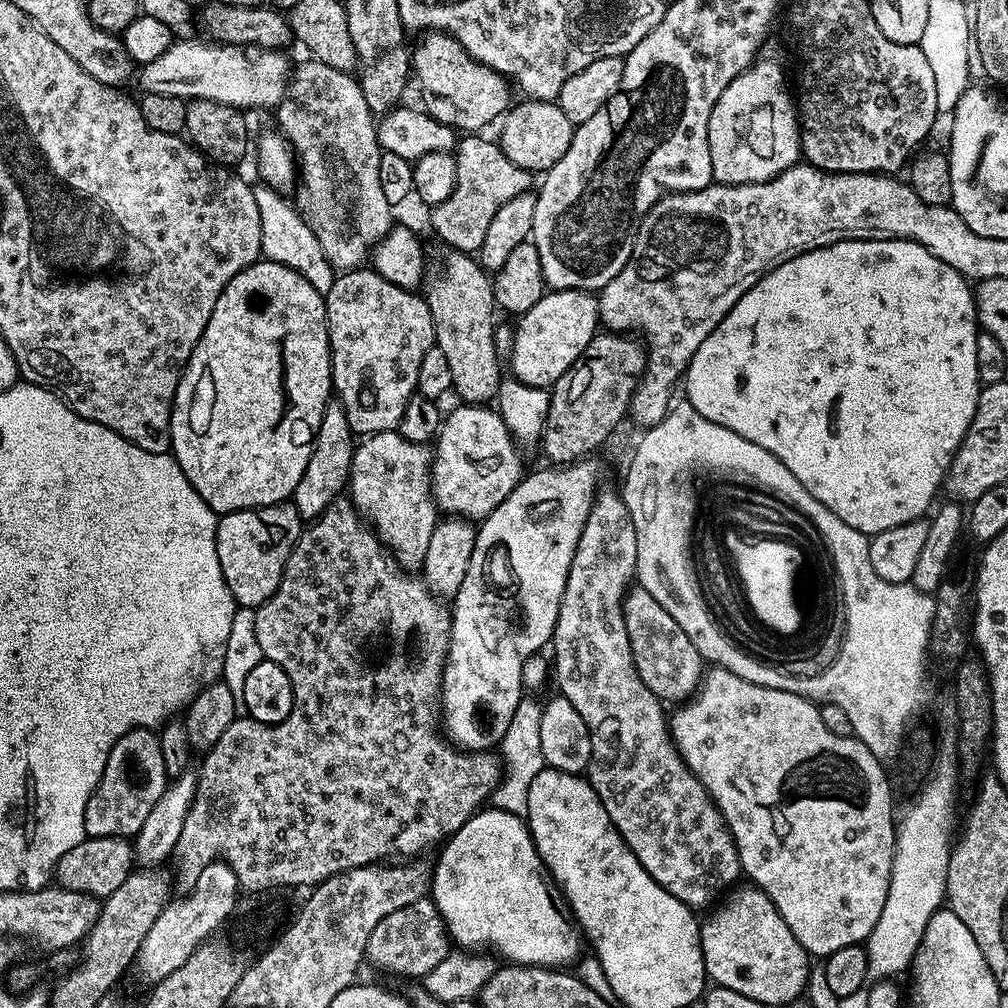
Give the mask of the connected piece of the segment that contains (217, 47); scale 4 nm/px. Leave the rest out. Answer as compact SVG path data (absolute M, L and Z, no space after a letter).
M197 38L177 39L164 54L159 55L158 58L155 58L154 61L149 64L143 65L143 67L139 69L141 89L143 89L144 92L153 92L154 94L170 94L171 96L187 98L189 101L196 99L210 99L216 103L222 103L228 107L234 107L241 110L249 110L248 108L275 109L280 101L284 99L290 83L290 64L288 68L288 60L284 57L285 53L283 51L273 50L271 48L253 48L251 46L241 46L239 44L218 44L215 42L203 44L202 41L196 39Z

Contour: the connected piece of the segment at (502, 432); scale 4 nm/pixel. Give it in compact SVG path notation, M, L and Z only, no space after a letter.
M488 406L459 407L443 417L434 441L432 499L441 513L479 522L514 491L526 467L499 412Z

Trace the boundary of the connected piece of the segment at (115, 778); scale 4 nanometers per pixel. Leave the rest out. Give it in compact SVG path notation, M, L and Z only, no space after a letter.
M135 728L122 734L119 742L110 750L110 758L106 758L106 770L84 811L85 837L134 838L138 830L142 830L142 822L146 822L154 802L162 798L169 783L159 735L151 728Z

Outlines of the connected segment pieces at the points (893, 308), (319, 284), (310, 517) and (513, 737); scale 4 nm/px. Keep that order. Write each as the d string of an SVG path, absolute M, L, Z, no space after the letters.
M843 240L798 254L750 286L750 290L734 302L730 314L714 326L706 342L694 350L694 358L690 358L688 370L682 377L682 392L684 388L687 403L692 404L702 418L710 418L710 422L718 422L718 426L742 434L742 438L754 442L754 446L770 450L822 506L838 514L846 526L854 526L854 530L871 538L882 530L894 530L894 526L919 520L928 507L933 507L932 499L936 491L941 491L948 467L978 406L982 385L978 378L977 331L976 302L969 281L958 270L946 266L942 258L934 258L926 246L913 240Z
M255 185L253 192L262 223L261 255L267 260L298 270L321 295L328 293L335 280L336 270L322 252L318 238L314 237L314 232L310 230L299 209L283 193L268 185Z
M330 402L324 407L320 429L316 442L312 445L310 462L302 470L302 478L292 491L290 500L295 504L301 521L311 522L329 508L349 487L352 475L352 453L354 451L354 433L348 424L346 410L339 402Z
M528 696L521 697L506 734L498 745L502 759L502 775L500 784L492 792L491 805L506 810L515 816L525 817L528 813L530 784L546 766L545 755L542 754L541 710L543 703Z

